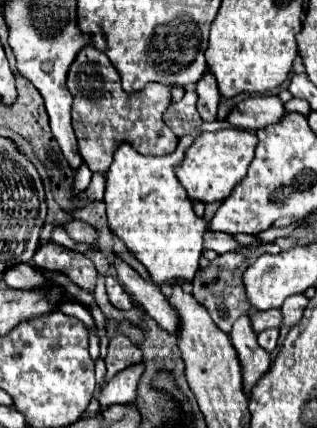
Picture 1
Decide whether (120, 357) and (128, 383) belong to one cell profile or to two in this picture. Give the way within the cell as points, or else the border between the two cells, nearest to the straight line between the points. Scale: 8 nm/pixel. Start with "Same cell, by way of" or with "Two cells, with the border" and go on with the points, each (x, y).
Two cells, with the border (105, 381), (110, 381), (116, 374), (118, 374), (118, 372), (121, 372), (122, 370), (129, 368), (130, 366), (135, 366), (143, 363)

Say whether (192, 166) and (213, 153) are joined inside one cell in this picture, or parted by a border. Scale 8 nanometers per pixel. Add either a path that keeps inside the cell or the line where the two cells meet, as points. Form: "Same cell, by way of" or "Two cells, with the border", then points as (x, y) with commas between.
Same cell, by way of (196, 172)

